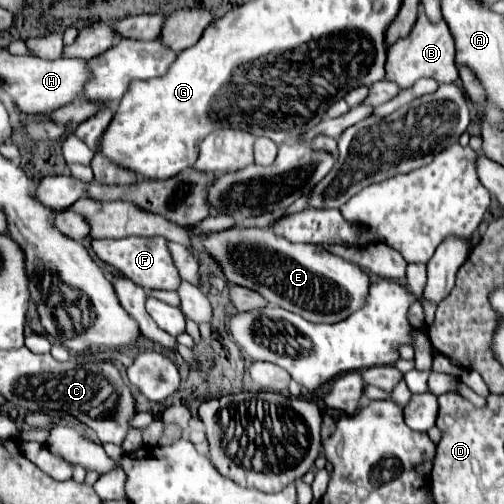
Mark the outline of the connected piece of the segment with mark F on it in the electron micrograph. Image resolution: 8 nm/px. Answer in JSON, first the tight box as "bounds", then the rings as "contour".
{"bounds":[92,237,182,291],"contour":[[[138,237],[96,239],[96,241],[92,241],[92,249],[100,261],[104,261],[106,265],[112,265],[116,271],[120,271],[124,277],[132,279],[134,283],[138,283],[146,291],[152,291],[152,289],[174,291],[182,283],[178,269],[174,267],[172,255],[168,251],[168,241],[162,237],[152,237],[152,239],[138,239]]]}

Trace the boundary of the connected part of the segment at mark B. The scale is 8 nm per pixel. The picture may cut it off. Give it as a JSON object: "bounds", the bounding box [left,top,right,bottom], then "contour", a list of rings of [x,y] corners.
{"bounds":[386,13,458,89],"contour":[[[422,13],[412,29],[412,33],[406,39],[398,39],[388,53],[386,53],[386,81],[396,83],[400,89],[412,87],[418,79],[430,77],[438,83],[454,83],[458,79],[458,71],[454,65],[454,39],[450,35],[450,29],[446,27],[446,21],[430,23],[428,17]]]}

